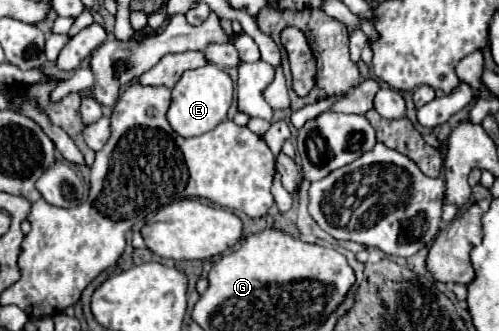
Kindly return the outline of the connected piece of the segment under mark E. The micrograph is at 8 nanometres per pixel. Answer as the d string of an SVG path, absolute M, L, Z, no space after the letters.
M205 64L201 68L187 70L181 76L181 80L175 84L171 94L173 94L173 100L171 100L171 108L167 112L167 120L169 120L171 128L185 138L201 136L201 134L213 130L219 122L227 120L227 110L229 110L231 98L233 98L233 82L223 68Z

